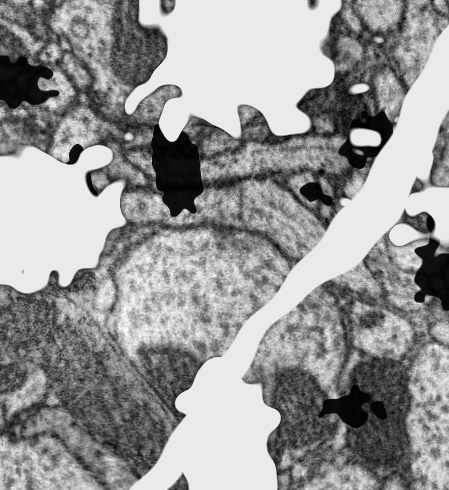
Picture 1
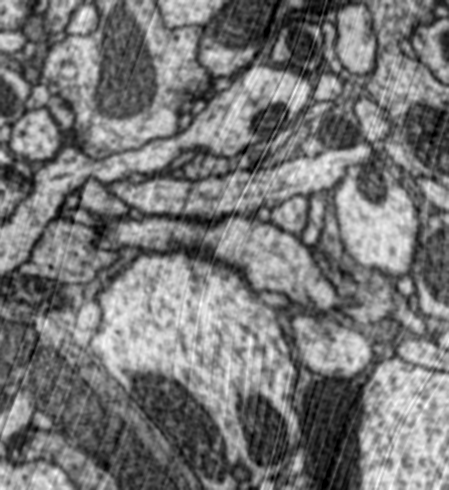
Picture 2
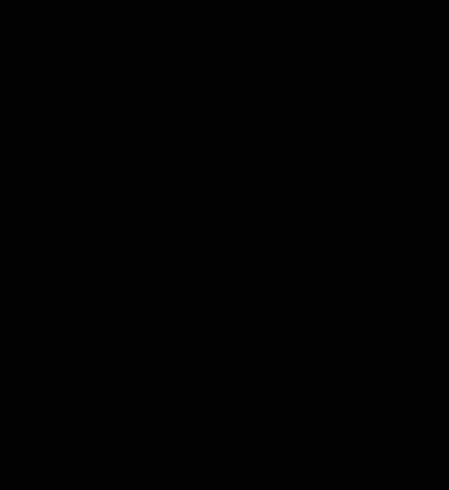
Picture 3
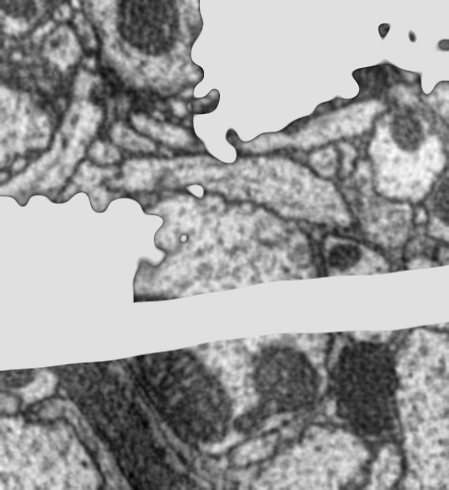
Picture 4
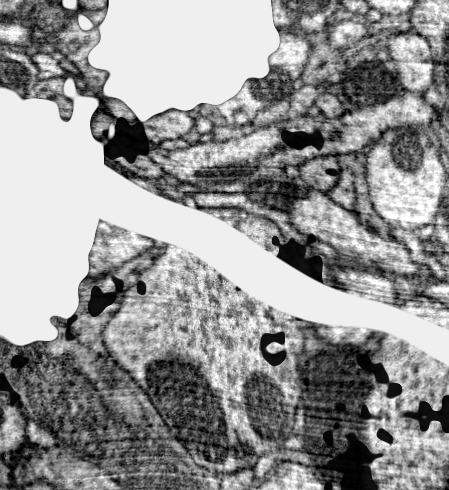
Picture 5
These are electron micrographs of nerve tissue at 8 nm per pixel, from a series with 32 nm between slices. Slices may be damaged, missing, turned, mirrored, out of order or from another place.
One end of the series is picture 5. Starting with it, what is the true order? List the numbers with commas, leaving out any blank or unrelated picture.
5, 2, 1, 4

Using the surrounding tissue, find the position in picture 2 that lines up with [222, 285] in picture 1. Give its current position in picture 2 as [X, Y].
[191, 315]

